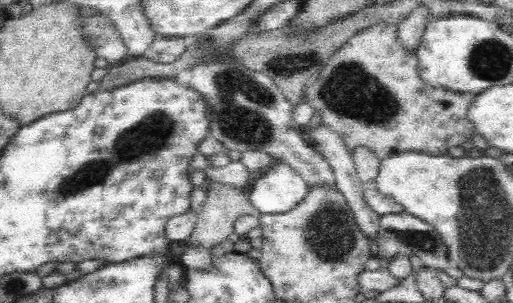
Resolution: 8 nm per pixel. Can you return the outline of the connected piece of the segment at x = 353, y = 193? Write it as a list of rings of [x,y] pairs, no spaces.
[[[323,123],[319,124],[317,130],[310,131],[307,128],[307,130],[304,131],[304,135],[307,141],[309,141],[309,143],[329,161],[329,165],[335,174],[340,194],[343,194],[343,197],[346,199],[347,205],[353,212],[356,223],[359,225],[359,229],[361,229],[365,235],[369,235],[369,241],[373,243],[373,256],[375,256],[374,251],[378,248],[376,244],[376,235],[379,229],[379,225],[377,225],[379,215],[373,213],[373,210],[370,210],[369,206],[365,203],[362,194],[363,184],[356,176],[356,169],[354,168],[354,160],[351,153],[347,151],[347,148],[343,145],[343,141],[335,134],[335,131],[329,130],[329,127],[323,125]]]

